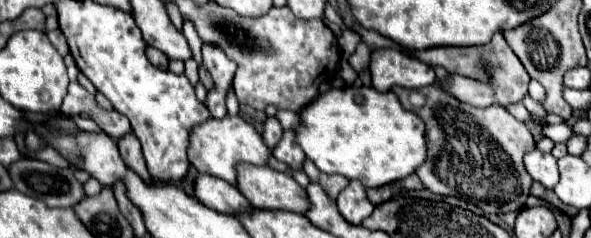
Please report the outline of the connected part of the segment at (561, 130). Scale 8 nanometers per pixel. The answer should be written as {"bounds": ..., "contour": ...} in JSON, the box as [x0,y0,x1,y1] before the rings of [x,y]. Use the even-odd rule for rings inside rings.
{"bounds":[542,123,572,143],"contour":[[[560,123],[560,125],[548,125],[548,127],[544,127],[542,133],[544,133],[544,137],[552,139],[554,143],[566,143],[570,139],[570,135],[572,135],[572,129],[568,125]]]}

